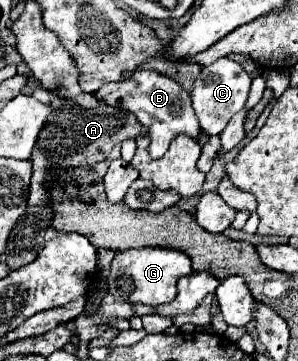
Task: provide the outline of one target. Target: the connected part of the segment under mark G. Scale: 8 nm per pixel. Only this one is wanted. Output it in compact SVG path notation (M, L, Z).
M143 247L143 249L129 249L125 253L117 253L111 271L107 277L107 291L115 297L115 301L127 303L145 303L145 305L161 305L171 303L177 297L177 281L181 277L193 275L191 259L177 249L165 247Z

